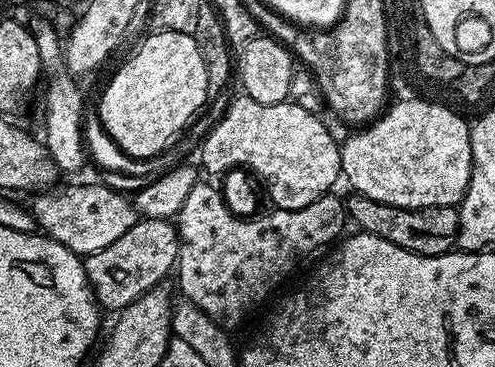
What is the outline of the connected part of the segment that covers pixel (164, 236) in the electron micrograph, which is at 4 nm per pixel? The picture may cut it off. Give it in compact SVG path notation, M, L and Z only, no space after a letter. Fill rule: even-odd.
M140 219L122 239L114 239L110 247L87 254L84 270L92 284L97 305L119 311L134 303L143 293L157 288L168 272L175 270L180 255L180 234L171 220Z

